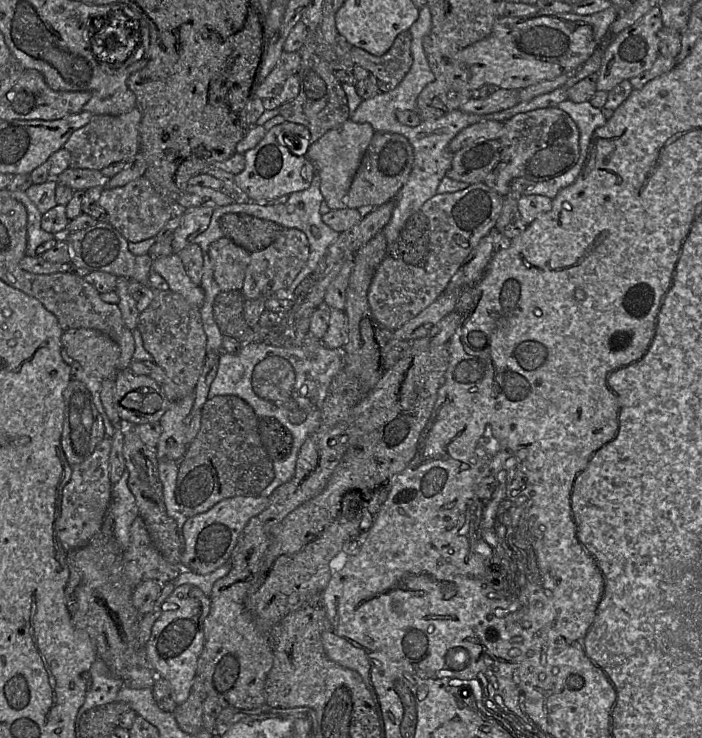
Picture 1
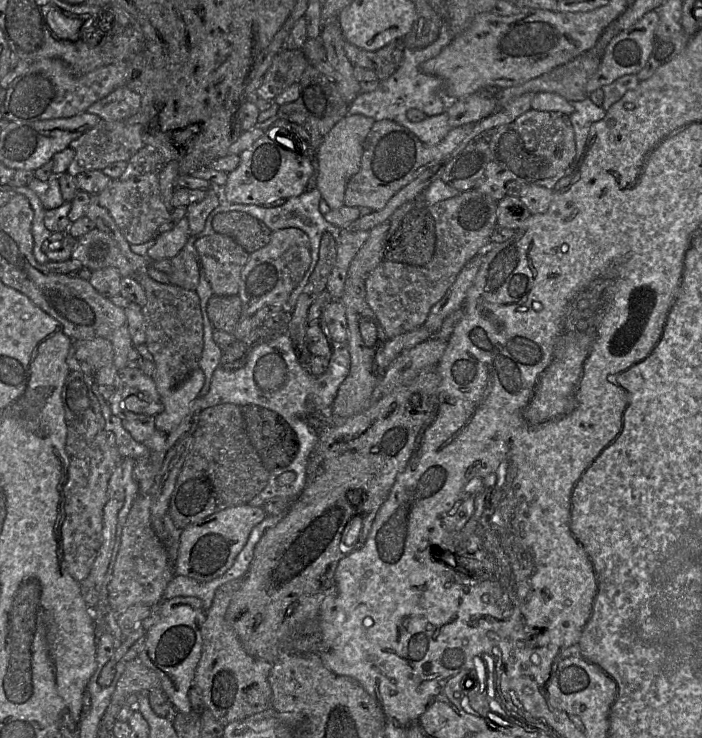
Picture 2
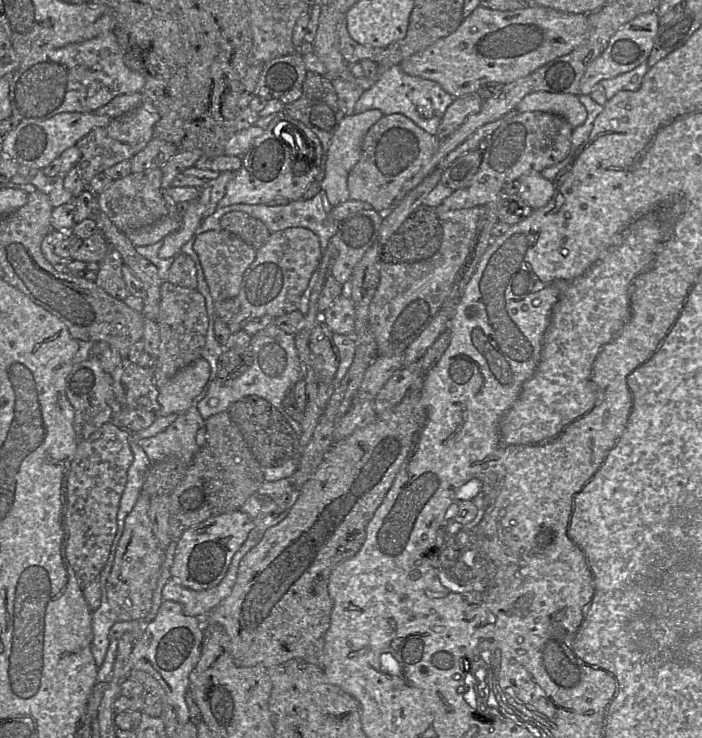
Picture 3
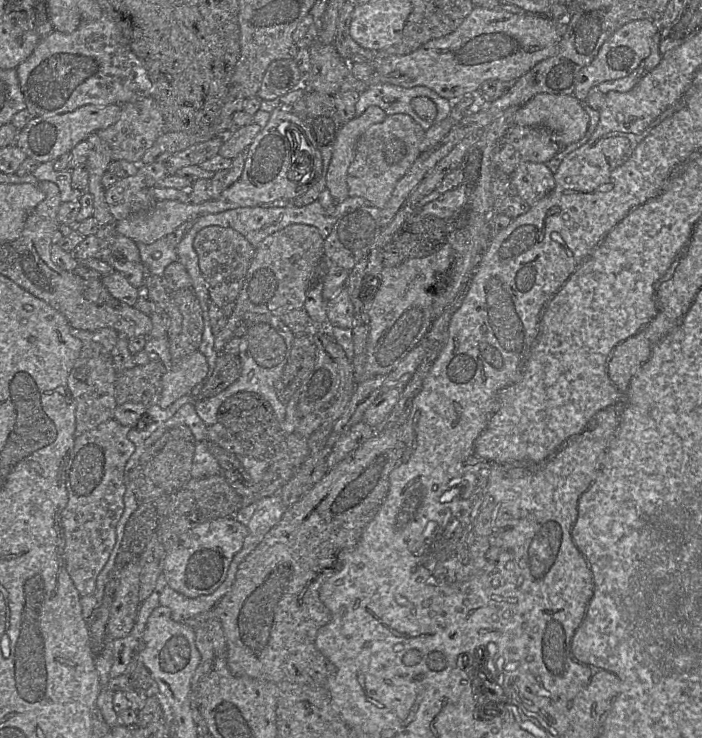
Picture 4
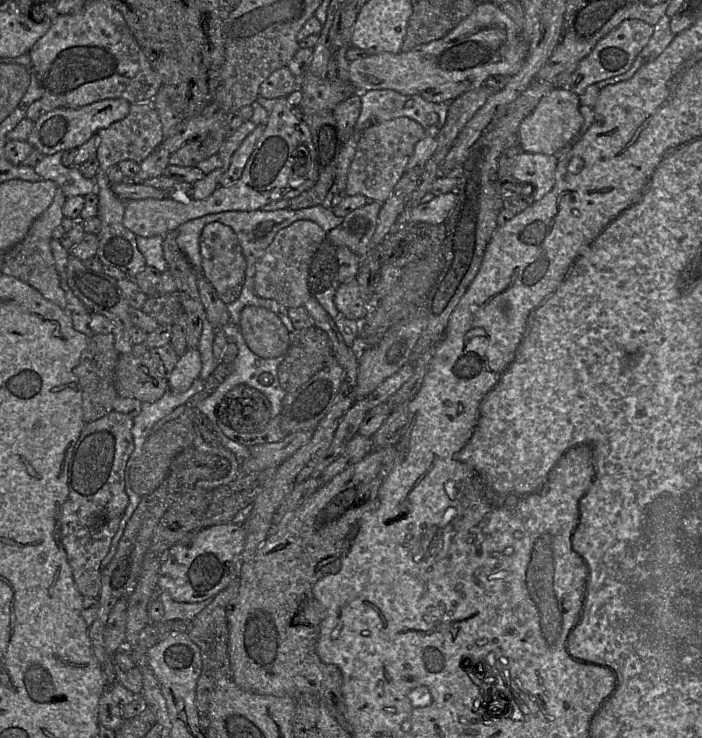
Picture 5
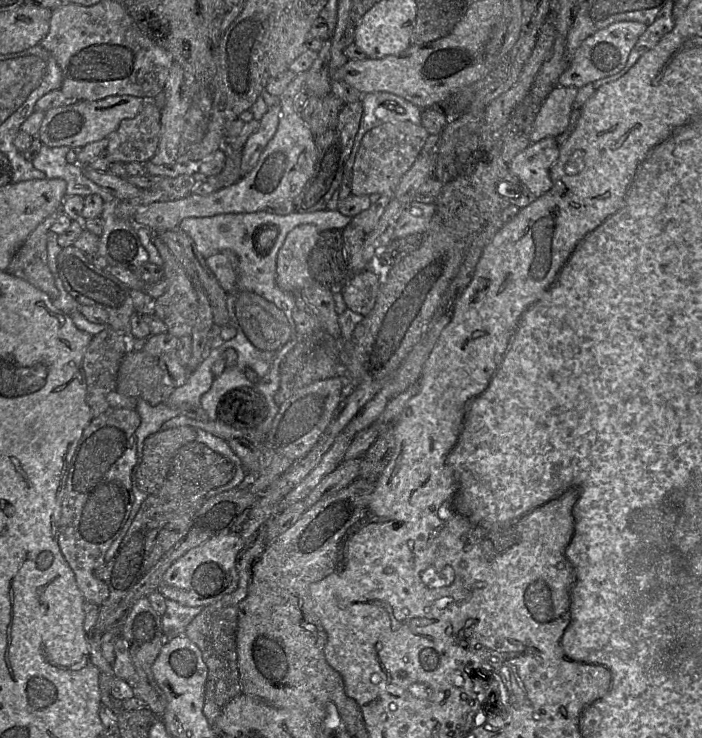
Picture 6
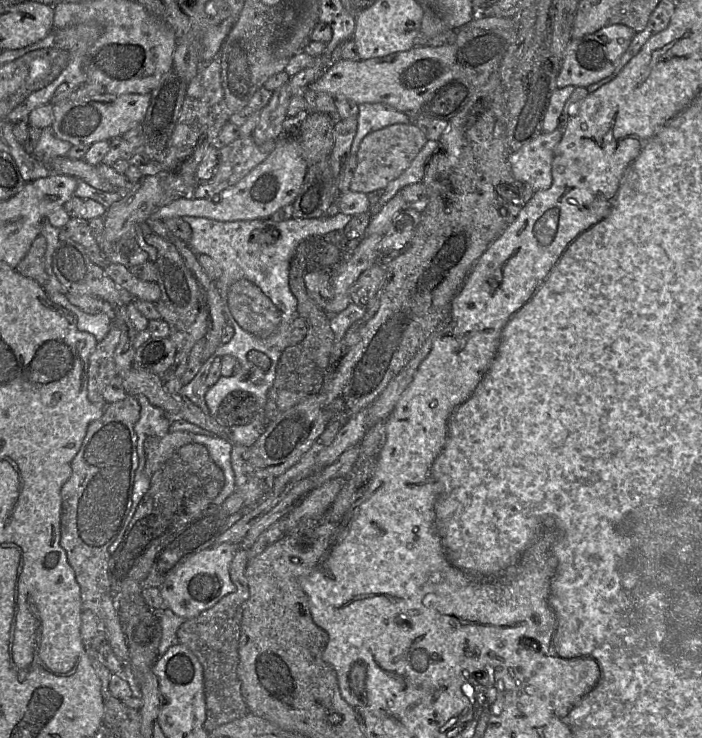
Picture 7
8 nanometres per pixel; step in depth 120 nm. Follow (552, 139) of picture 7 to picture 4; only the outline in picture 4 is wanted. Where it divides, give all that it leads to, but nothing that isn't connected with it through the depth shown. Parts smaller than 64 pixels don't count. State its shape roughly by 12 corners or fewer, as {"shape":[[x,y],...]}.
{"shape":[[523,162],[511,183],[533,206],[555,187],[545,163]]}

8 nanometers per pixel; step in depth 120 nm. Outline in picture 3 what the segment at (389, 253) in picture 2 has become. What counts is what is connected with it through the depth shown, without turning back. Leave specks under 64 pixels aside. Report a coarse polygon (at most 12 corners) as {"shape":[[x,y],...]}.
{"shape":[[419,205],[380,252],[382,263],[433,256],[443,237],[433,207]]}

